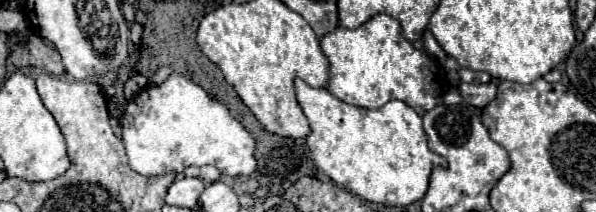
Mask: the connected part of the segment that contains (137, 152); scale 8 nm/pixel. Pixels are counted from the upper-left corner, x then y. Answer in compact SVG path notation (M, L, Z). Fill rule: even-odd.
M172 72L162 84L142 88L126 106L122 116L122 138L128 164L134 172L152 178L168 172L182 174L188 166L212 164L224 176L252 176L256 172L256 142L248 130L228 112L228 108L210 98L190 78Z

